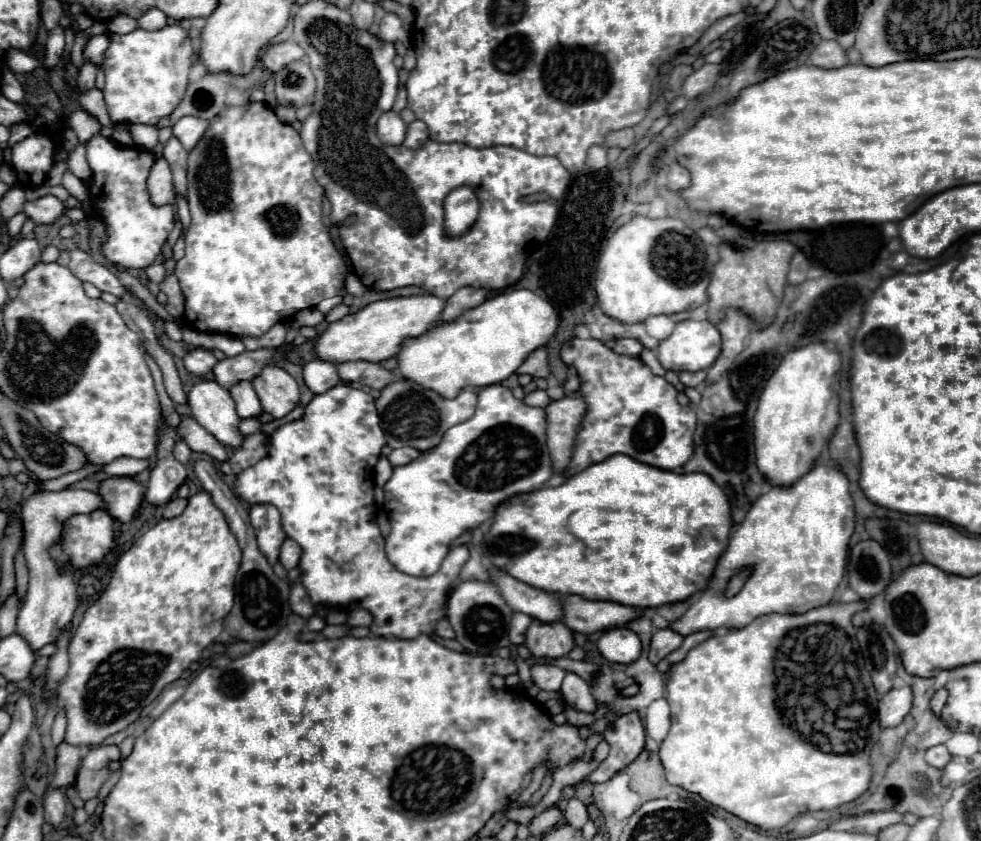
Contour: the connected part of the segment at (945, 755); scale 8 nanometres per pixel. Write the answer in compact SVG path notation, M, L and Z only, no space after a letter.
M934 746L934 748L928 748L926 750L926 762L934 768L944 768L948 762L950 762L950 752L946 750L946 746Z

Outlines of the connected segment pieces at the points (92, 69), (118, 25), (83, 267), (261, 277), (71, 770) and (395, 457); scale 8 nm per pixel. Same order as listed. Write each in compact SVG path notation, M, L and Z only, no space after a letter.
M84 62L82 68L80 68L80 74L78 74L78 88L84 92L84 90L90 90L94 88L94 78L96 78L96 72L98 72L98 66L94 62Z
M116 16L116 18L112 18L112 20L108 22L108 30L110 30L112 34L128 34L128 32L132 32L132 30L136 30L136 28L138 28L138 24L136 24L136 20L130 18L130 16Z
M72 250L70 252L70 264L68 264L68 268L82 282L90 282L98 290L102 290L102 292L110 292L110 294L114 294L118 298L126 292L124 286L118 282L118 278L106 266L94 262L92 256L86 254L86 252L82 252L82 250Z
M244 102L240 106L228 106L222 114L218 114L214 120L210 120L208 132L200 138L200 142L190 150L188 154L188 204L190 204L190 214L192 222L186 232L186 248L184 248L184 258L176 262L176 278L180 280L182 292L186 296L186 312L184 312L184 322L192 326L194 330L200 332L212 332L212 330L222 330L222 334L232 334L232 336L262 336L268 332L274 324L284 322L292 318L298 310L312 308L320 300L330 298L340 294L342 290L342 274L346 272L346 264L342 260L342 254L336 250L328 228L322 222L322 200L324 200L324 188L316 182L314 176L314 160L308 156L308 152L302 146L300 134L290 126L278 120L274 110L264 104L264 102Z
M62 742L56 748L56 776L50 784L50 788L62 788L62 786L72 786L76 772L82 762L82 750L74 748L66 742Z
M398 448L398 450L392 450L388 460L392 466L404 466L404 464L410 464L412 460L416 460L416 456L420 456L420 452L416 448Z

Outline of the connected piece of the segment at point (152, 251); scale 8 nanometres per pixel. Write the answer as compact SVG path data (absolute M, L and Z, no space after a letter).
M94 136L88 142L86 158L92 168L88 186L90 202L106 226L106 240L102 244L104 258L110 264L122 266L126 270L148 268L162 254L162 248L174 230L174 208L170 204L156 206L150 202L146 180L156 158L152 154L140 154L140 150L134 148L120 148L104 136Z

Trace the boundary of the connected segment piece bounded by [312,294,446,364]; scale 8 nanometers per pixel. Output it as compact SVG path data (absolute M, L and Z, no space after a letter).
M432 294L408 296L408 298L386 298L386 300L372 302L364 306L362 310L348 314L338 322L328 324L328 328L314 340L314 346L312 346L314 356L318 360L332 362L332 364L356 362L356 360L366 360L366 362L388 360L398 352L404 338L420 336L432 324L436 324L444 304L446 302L442 298Z

